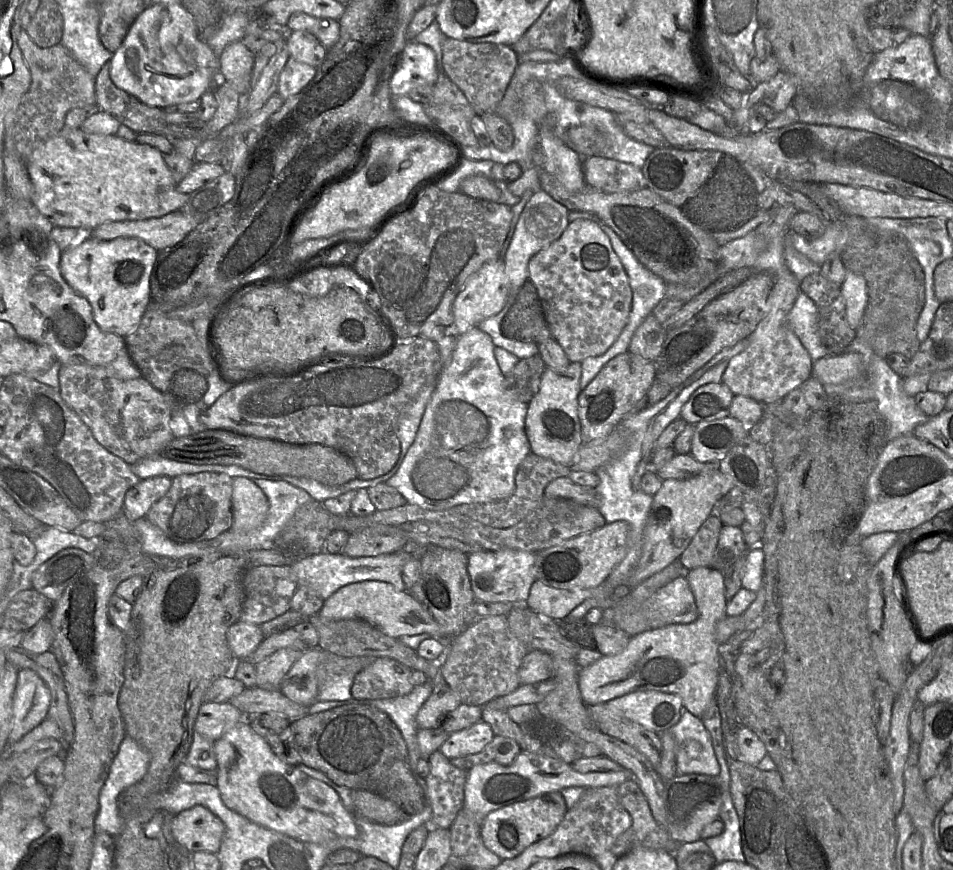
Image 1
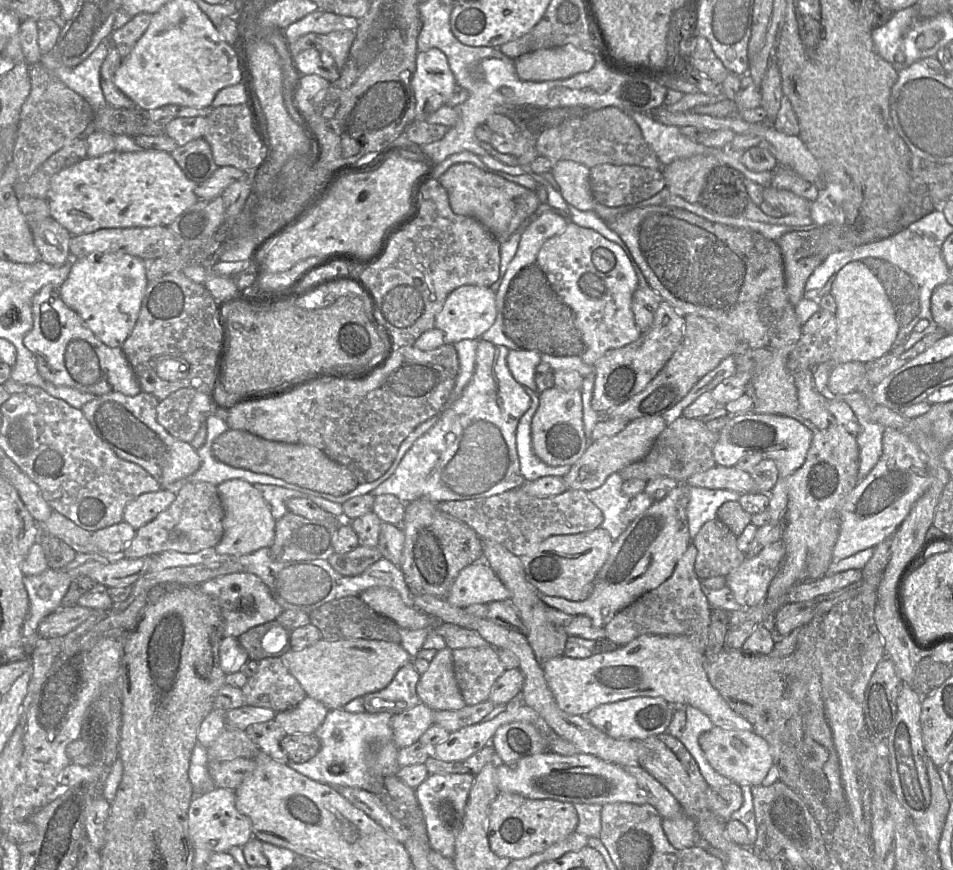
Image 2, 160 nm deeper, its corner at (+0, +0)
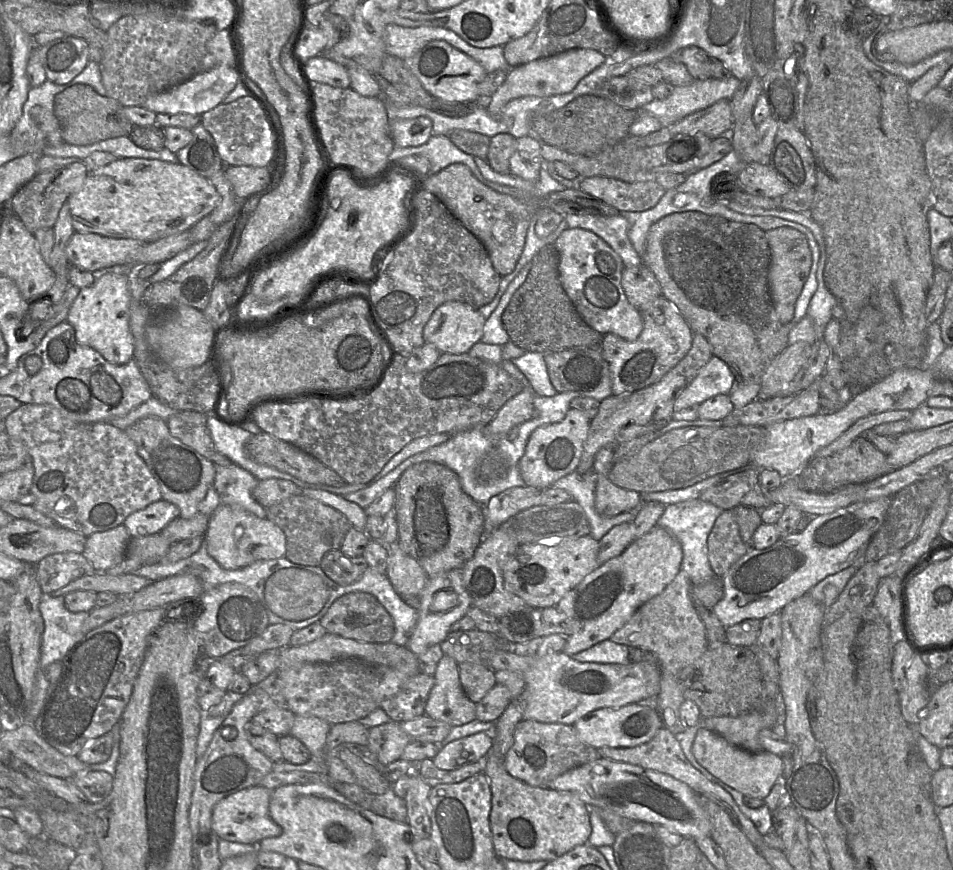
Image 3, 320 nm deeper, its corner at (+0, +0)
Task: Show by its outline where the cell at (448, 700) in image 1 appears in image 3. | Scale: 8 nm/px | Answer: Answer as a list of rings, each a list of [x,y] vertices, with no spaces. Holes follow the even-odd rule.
[[[390,721],[369,729],[367,747],[381,764],[387,766],[401,758],[410,741],[401,723]]]

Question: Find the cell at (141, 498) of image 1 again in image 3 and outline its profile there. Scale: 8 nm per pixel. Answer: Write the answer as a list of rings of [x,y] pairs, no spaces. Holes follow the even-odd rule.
[[[163,499],[130,514],[124,521],[132,538],[160,534],[171,521],[179,517],[179,508]]]

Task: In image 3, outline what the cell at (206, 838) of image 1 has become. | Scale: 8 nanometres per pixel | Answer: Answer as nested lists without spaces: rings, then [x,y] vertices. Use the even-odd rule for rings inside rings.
[[[254,786],[240,790],[217,802],[212,811],[211,824],[218,838],[258,846],[259,842],[265,838],[280,836],[282,828],[269,815],[272,791],[266,787]]]

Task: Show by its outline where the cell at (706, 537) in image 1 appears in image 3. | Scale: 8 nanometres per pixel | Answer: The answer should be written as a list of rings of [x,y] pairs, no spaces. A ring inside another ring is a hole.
[[[723,510],[707,538],[708,561],[715,576],[722,578],[750,548],[740,536],[732,511]]]

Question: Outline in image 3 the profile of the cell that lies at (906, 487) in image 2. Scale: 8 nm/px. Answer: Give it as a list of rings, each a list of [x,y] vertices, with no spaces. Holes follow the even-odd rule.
[[[881,497],[852,503],[831,513],[812,517],[802,531],[780,538],[768,548],[750,548],[721,578],[723,597],[714,607],[715,615],[726,628],[747,619],[762,620],[770,614],[779,613],[788,603],[809,593],[811,588],[827,576],[852,565],[861,565],[870,540],[884,522],[890,501],[891,497]]]

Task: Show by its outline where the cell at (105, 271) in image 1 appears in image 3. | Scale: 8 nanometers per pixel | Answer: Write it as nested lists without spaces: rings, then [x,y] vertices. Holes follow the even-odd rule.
[[[132,265],[113,266],[95,273],[94,283],[82,288],[71,307],[67,322],[73,327],[76,340],[98,351],[108,362],[122,365],[133,358],[133,335],[130,330],[130,281],[134,275]]]

